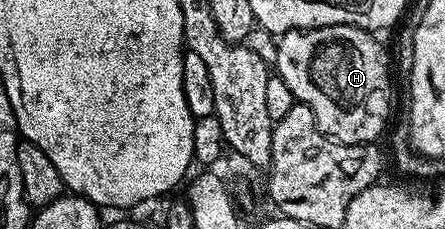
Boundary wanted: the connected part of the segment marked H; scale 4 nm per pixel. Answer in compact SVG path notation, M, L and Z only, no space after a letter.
M320 26L314 30L289 30L286 34L280 35L276 39L277 58L275 61L275 74L291 88L294 99L302 106L309 106L315 116L317 126L325 135L334 142L348 142L350 144L373 144L378 141L377 137L385 130L385 125L389 122L389 113L393 110L393 82L389 79L389 66L391 70L391 54L384 50L376 42L374 35L368 30L360 30L358 26Z

